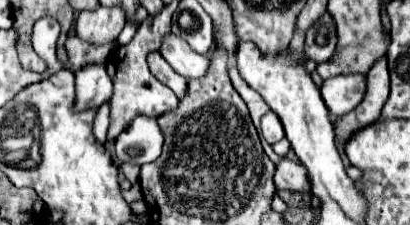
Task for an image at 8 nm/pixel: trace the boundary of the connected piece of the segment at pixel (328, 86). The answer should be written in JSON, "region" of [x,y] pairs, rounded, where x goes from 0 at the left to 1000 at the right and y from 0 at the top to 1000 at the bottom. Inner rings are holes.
{"region":[[[856,324],[856,333],[827,333],[788,360],[783,422],[798,467],[798,484],[812,511],[841,511],[861,493],[890,431],[890,333]]]}

